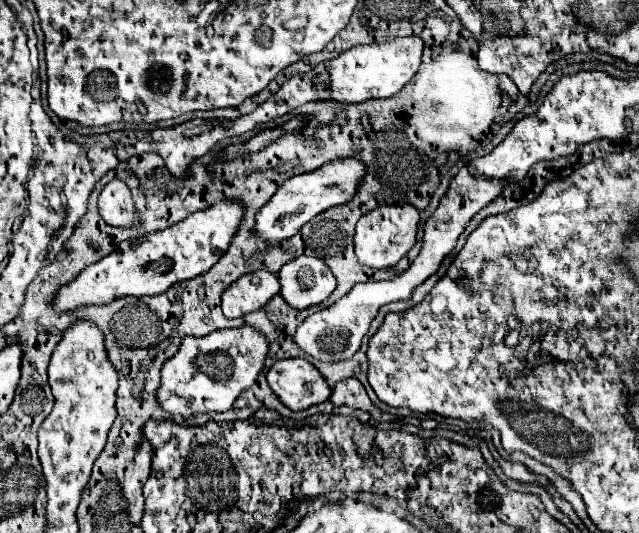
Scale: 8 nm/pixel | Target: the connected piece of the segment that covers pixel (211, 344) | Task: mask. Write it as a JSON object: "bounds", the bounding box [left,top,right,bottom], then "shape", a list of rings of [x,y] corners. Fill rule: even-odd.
{"bounds":[157,324,267,418],"shape":[[[249,324],[215,330],[203,338],[185,338],[179,352],[163,364],[161,388],[157,392],[159,404],[173,418],[187,418],[195,412],[225,412],[241,392],[255,384],[267,352],[267,338]]]}

